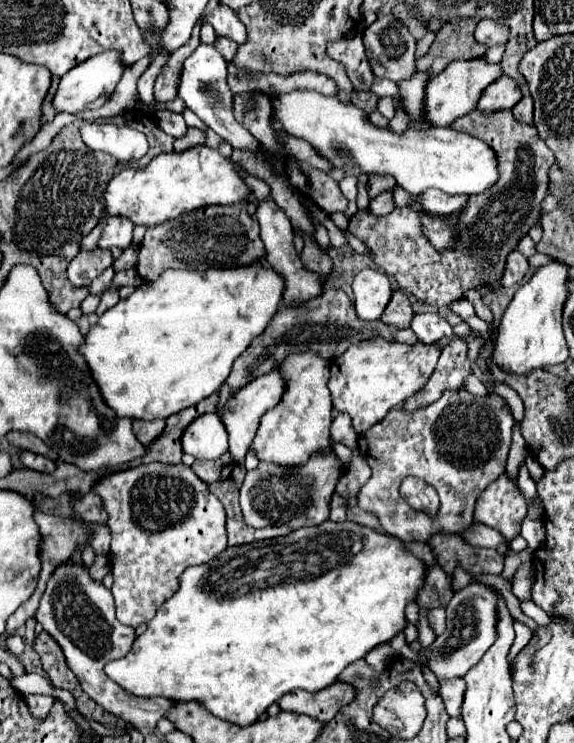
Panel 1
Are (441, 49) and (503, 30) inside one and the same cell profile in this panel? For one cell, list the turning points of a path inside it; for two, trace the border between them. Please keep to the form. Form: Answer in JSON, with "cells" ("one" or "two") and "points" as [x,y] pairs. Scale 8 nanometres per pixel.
{"cells":"two","points":[[480,19],[479,23],[477,23],[477,28],[475,29],[474,36],[479,43],[488,46]]}

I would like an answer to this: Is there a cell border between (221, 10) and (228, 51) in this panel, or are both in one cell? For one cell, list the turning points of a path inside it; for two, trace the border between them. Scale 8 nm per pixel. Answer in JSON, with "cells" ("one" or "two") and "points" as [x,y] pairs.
{"cells":"two","points":[[216,34],[226,35],[227,37],[233,39],[233,41],[236,41],[238,44]]}

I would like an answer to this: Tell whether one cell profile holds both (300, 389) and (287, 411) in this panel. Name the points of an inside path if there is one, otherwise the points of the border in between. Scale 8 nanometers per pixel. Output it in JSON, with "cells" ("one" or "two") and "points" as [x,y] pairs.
{"cells":"one","points":[[289,402]]}

